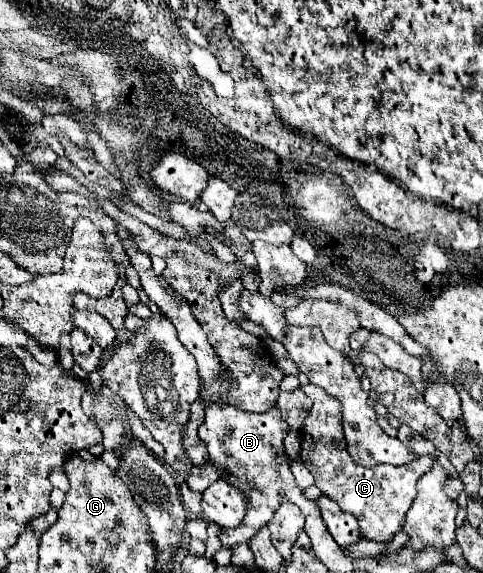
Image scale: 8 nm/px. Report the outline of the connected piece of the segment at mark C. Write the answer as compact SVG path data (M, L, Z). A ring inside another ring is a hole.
M314 384L300 386L300 390L312 400L312 408L302 428L300 458L310 470L310 474L314 476L316 486L322 490L322 494L332 498L344 512L350 512L358 518L364 538L376 542L392 540L394 534L402 528L404 516L412 506L418 478L434 466L436 456L432 454L414 456L408 464L402 466L380 464L376 468L364 468L356 464L346 450L340 400L326 394L322 388L316 388Z

